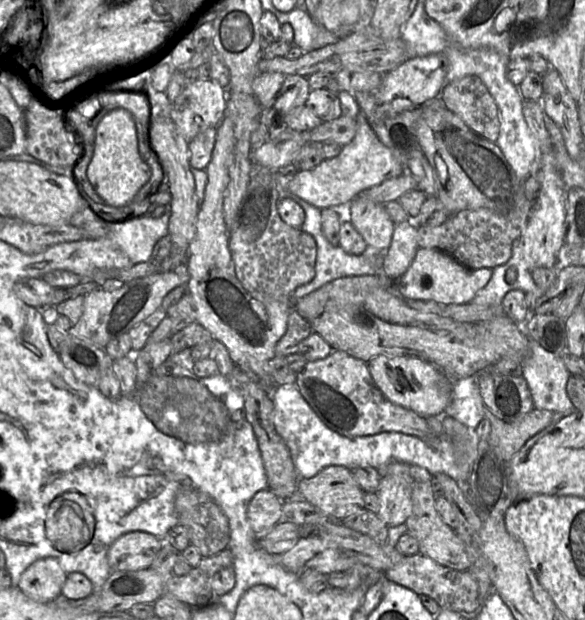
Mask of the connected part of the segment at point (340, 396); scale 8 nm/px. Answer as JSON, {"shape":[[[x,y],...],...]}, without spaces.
{"shape":[[[343,351],[308,362],[297,376],[296,387],[321,421],[341,436],[400,432],[424,438],[431,434],[424,416],[389,401],[374,384],[367,363]]]}

